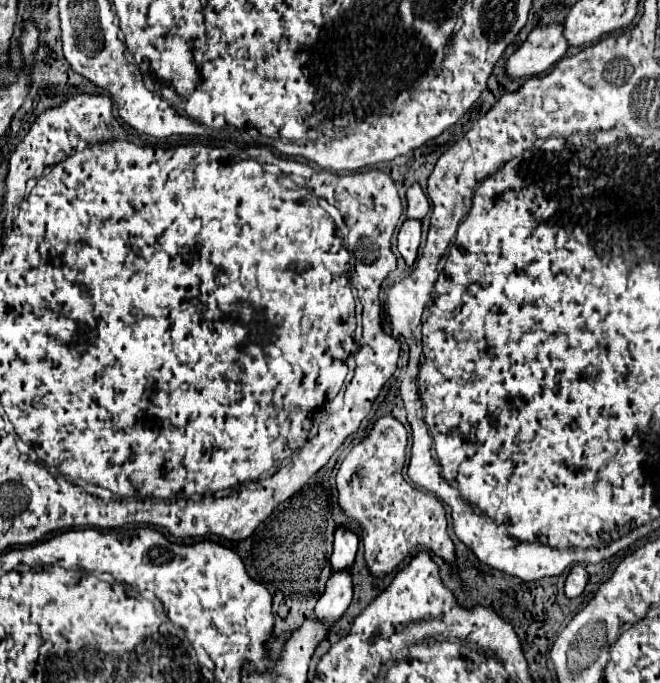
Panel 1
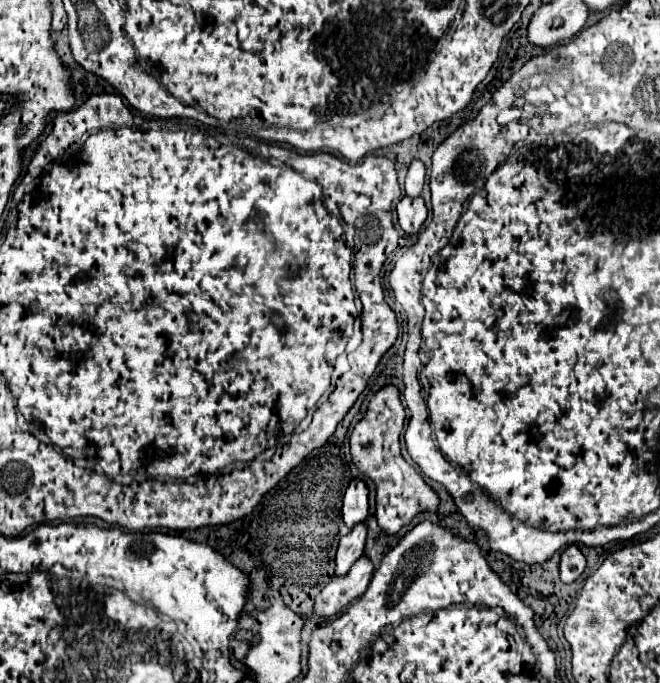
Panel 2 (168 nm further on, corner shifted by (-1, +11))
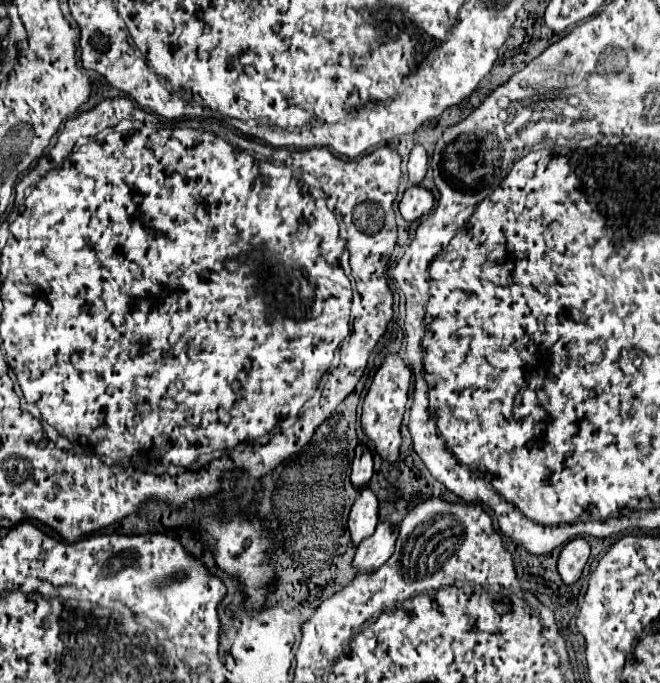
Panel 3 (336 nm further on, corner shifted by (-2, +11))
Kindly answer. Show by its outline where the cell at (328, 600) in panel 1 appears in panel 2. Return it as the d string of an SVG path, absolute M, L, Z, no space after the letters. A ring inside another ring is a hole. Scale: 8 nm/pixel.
M364 522L364 524L356 524L356 528L350 528L348 534L340 538L338 552L336 552L336 576L346 574L350 566L364 554L366 532L368 532L368 526Z

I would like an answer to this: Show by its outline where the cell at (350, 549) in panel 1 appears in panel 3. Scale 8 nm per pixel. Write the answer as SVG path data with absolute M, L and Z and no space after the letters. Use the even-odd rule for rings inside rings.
M359 444L355 448L355 460L353 460L353 466L351 466L351 484L361 492L363 488L367 488L371 474L373 474L371 452L365 446Z

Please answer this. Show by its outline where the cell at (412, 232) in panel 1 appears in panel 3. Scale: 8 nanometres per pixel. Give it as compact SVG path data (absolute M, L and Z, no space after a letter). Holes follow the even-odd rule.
M423 186L407 188L399 202L401 216L407 222L415 222L415 220L423 218L425 214L429 214L431 208L433 208L433 194L429 190L425 190Z

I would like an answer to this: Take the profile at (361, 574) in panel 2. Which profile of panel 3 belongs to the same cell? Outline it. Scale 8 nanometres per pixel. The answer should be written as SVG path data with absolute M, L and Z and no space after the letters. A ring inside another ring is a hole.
M381 522L375 534L365 538L357 548L351 560L355 574L369 574L375 572L379 566L383 566L387 558L393 554L395 538L397 538L397 528L391 528L389 524Z

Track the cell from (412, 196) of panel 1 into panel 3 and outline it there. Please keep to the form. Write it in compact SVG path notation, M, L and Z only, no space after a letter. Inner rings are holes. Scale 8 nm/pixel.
M415 146L411 150L407 166L409 166L409 182L413 186L419 186L427 174L427 152L423 146Z

